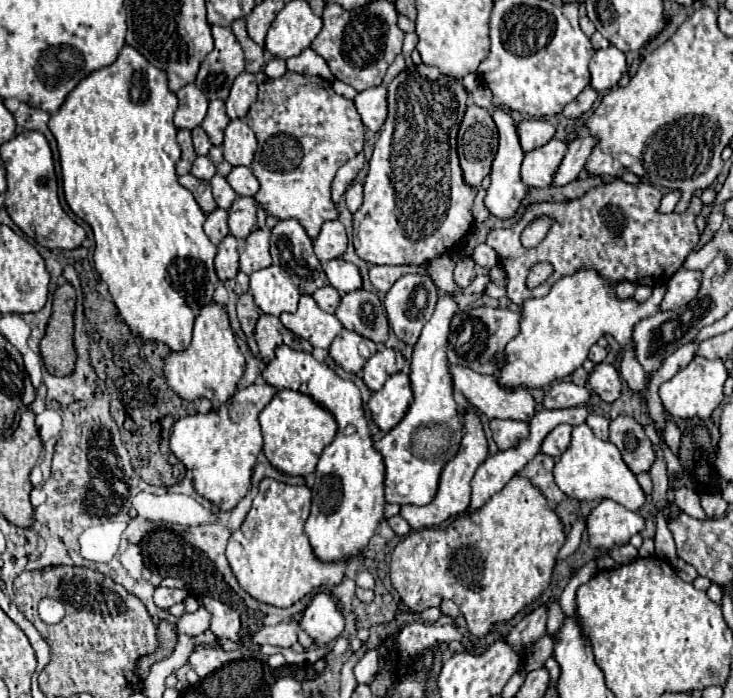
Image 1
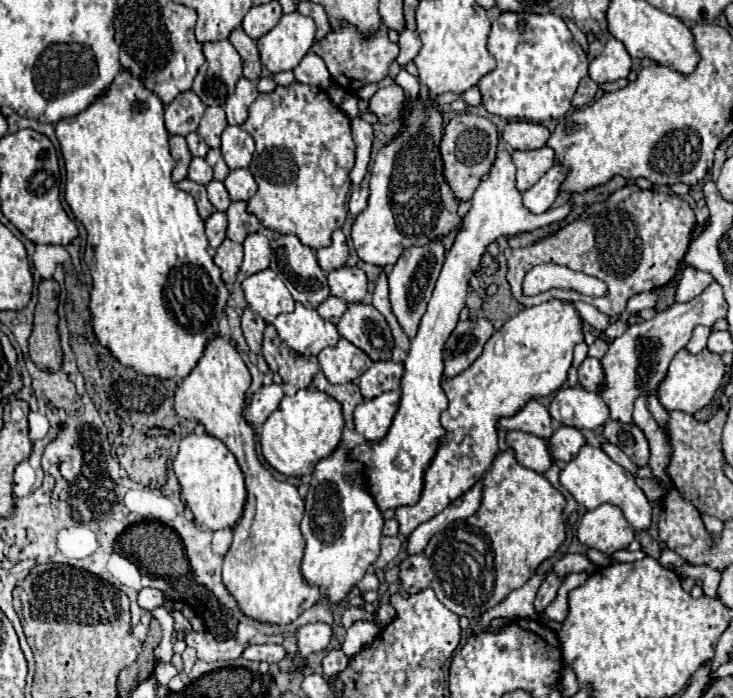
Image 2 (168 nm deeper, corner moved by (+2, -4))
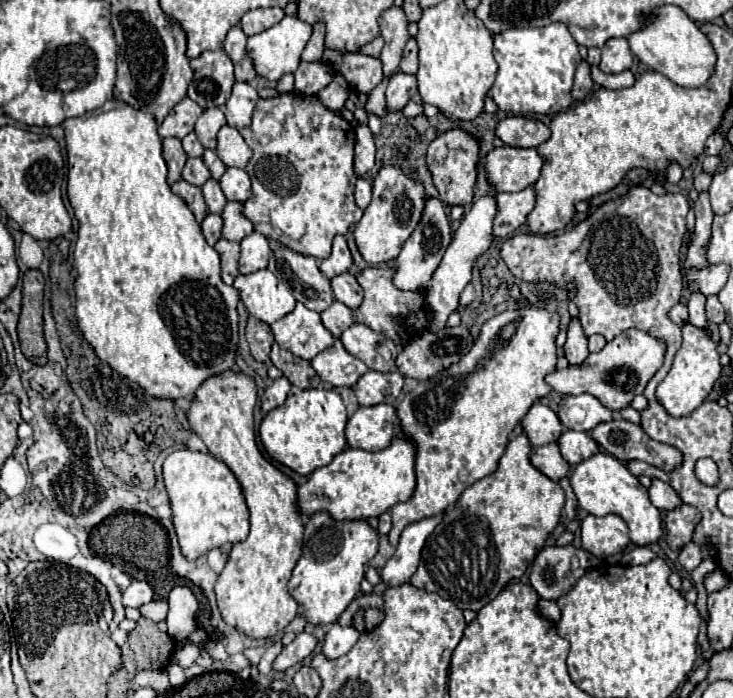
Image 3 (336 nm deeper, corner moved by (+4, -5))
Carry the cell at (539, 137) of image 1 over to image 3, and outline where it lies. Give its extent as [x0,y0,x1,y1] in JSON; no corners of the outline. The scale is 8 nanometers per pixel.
[496,116,550,148]

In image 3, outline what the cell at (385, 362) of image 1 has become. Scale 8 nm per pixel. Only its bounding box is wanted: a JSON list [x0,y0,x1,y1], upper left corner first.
[354,370,404,406]

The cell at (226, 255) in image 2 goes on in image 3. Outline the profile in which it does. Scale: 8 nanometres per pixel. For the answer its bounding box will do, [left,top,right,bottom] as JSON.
[214,238,240,284]

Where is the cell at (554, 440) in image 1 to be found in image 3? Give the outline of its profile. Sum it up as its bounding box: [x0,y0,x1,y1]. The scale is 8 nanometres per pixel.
[558,430,600,466]

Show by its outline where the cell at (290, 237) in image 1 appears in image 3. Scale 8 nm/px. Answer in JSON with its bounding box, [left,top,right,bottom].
[274,246,332,312]

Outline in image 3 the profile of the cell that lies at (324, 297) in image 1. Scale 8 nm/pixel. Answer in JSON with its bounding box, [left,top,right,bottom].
[320,300,354,338]

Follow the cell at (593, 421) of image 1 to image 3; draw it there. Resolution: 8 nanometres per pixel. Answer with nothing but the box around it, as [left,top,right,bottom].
[650,478,682,506]

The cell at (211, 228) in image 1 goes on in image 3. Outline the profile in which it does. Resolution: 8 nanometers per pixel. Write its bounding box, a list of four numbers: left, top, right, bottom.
[202,214,222,246]

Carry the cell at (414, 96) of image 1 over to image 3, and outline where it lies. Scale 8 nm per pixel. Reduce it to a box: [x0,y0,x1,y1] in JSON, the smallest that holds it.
[354,164,428,266]

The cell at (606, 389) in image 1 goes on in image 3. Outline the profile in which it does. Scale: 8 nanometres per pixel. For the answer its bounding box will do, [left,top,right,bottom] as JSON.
[564,320,588,366]

